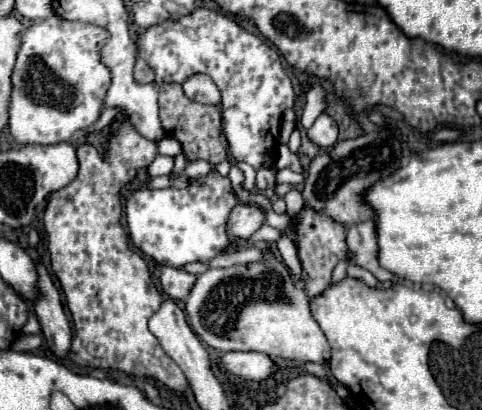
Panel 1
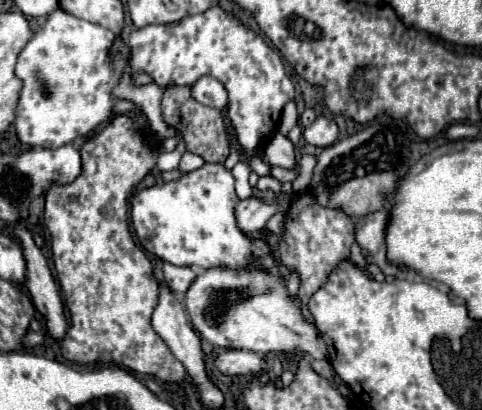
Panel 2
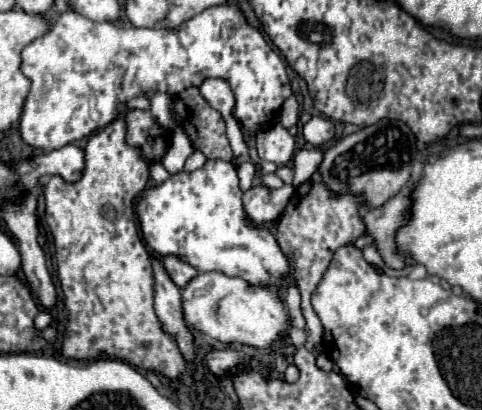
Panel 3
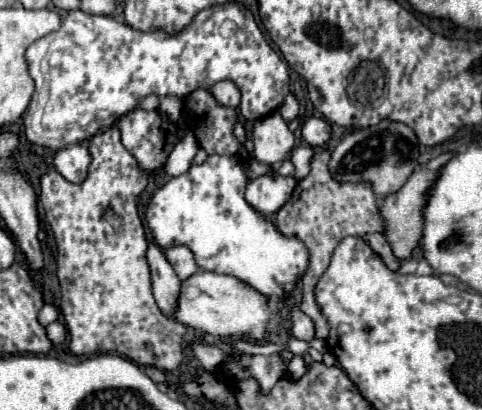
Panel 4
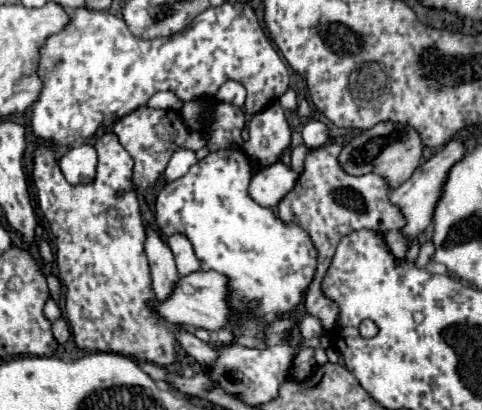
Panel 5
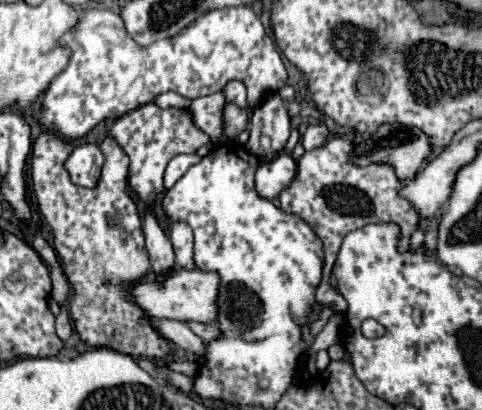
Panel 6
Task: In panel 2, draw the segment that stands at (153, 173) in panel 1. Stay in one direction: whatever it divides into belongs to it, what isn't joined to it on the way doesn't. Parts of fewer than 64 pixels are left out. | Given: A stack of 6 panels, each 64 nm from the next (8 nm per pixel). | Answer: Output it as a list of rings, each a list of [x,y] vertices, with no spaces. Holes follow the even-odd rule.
[[[178,134],[178,146],[176,146],[172,152],[162,152],[160,158],[158,158],[158,162],[156,162],[156,168],[162,170],[162,172],[166,172],[166,170],[176,170],[184,152],[186,152],[186,142],[184,142],[184,138]]]

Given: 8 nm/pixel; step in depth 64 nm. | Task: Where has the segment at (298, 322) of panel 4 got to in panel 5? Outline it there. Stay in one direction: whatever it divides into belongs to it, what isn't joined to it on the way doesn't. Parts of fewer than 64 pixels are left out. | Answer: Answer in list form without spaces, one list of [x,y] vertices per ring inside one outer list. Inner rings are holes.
[[[304,316],[304,320],[300,322],[300,334],[305,339],[320,337],[323,334],[320,320],[314,316]]]

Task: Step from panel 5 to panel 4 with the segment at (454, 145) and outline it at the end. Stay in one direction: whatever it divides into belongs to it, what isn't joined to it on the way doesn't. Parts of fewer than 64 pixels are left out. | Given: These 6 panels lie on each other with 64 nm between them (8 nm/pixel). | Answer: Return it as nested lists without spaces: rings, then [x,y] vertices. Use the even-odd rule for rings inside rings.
[[[444,152],[440,156],[436,156],[434,160],[430,160],[424,168],[418,168],[416,172],[412,172],[412,176],[408,178],[408,182],[394,194],[386,196],[382,202],[380,202],[380,210],[384,214],[384,220],[386,220],[386,240],[388,244],[392,246],[394,254],[400,258],[400,260],[406,260],[412,256],[414,248],[418,246],[420,238],[422,238],[422,228],[424,228],[424,208],[428,204],[428,196],[430,196],[430,190],[432,190],[432,184],[436,182],[436,176],[440,172],[440,168],[452,158],[454,154],[452,152]]]

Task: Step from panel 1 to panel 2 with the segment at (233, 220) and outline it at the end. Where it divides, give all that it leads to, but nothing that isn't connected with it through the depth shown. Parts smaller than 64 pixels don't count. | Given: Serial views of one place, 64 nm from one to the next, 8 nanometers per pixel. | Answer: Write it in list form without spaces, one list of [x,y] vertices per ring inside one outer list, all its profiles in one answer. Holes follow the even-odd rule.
[[[284,192],[276,194],[274,204],[266,204],[260,196],[250,196],[236,206],[236,218],[238,218],[240,230],[246,234],[252,234],[262,230],[274,214],[286,212],[286,210],[288,210],[288,194]]]

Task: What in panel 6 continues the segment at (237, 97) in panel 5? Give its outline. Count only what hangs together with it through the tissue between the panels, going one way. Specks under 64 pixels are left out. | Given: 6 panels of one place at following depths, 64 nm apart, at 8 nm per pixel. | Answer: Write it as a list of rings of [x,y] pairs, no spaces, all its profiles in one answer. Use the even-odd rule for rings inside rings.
[[[232,80],[224,86],[224,94],[228,102],[234,102],[240,108],[246,108],[246,86],[240,80]]]

